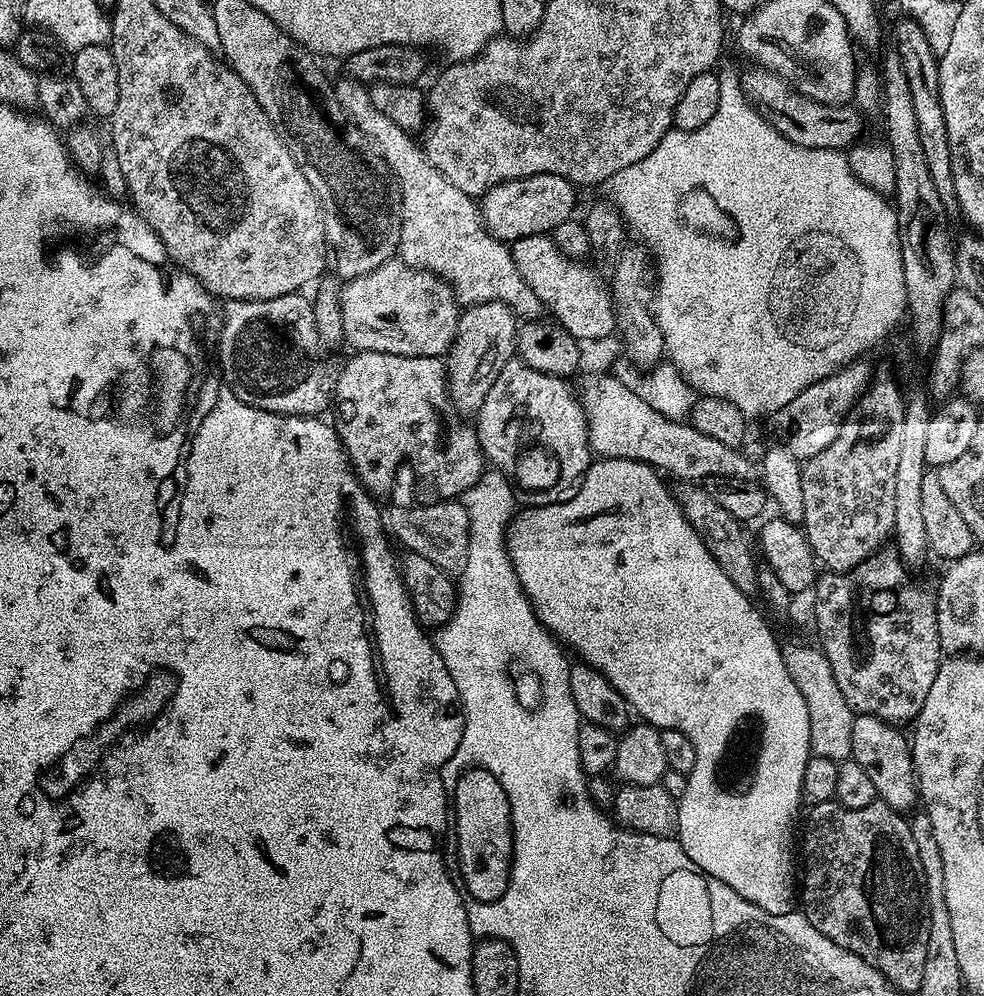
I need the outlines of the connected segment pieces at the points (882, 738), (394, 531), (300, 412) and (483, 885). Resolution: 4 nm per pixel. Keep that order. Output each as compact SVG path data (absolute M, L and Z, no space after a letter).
M856 714L853 722L851 759L856 760L858 766L862 766L862 770L866 770L870 782L874 782L874 790L879 803L890 806L895 812L901 814L911 813L917 807L915 804L918 804L918 785L909 737L905 733L903 736L900 733L903 731L897 725L888 724L882 718Z
M402 466L392 480L390 499L392 505L382 512L382 520L391 539L422 558L430 558L434 566L449 574L459 574L466 566L466 550L470 546L470 518L460 502L432 502L436 504L412 504L414 473L411 467Z
M293 294L290 296L279 296L278 298L270 298L269 300L230 300L223 305L224 320L222 316L222 323L218 328L218 341L220 340L220 360L218 356L218 372L222 377L228 389L237 396L246 406L264 410L266 412L273 412L276 415L282 416L314 416L319 417L320 411L324 407L331 405L334 400L334 380L328 372L324 369L324 364L320 361L322 349L320 346L320 335L316 329L314 322L314 310L312 309L312 300L309 297L304 297L304 294Z
M485 768L465 769L452 790L452 816L465 893L472 900L497 901L509 885L513 852L512 811L498 778Z

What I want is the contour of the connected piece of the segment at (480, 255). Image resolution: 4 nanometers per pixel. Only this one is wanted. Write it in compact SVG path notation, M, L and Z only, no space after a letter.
M343 78L335 81L338 106L362 134L372 141L386 166L396 179L400 190L400 246L399 259L412 268L423 268L440 276L455 292L464 306L502 302L521 321L536 322L545 315L542 302L514 266L511 247L494 238L484 227L480 209L473 197L462 194L429 162L423 147L402 126L397 126L386 114L381 114L370 102L368 88L359 80Z

